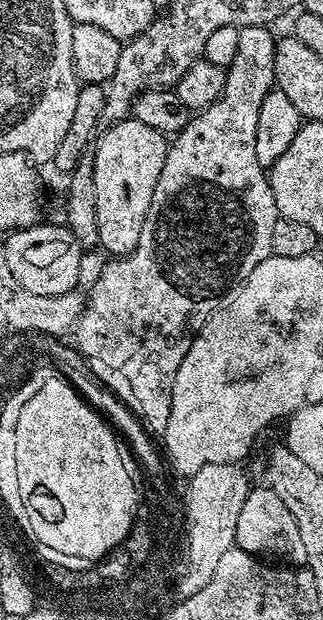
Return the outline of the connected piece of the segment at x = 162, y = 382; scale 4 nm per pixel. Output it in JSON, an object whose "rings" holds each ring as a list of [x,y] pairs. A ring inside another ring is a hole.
{"rings":[[[245,26],[237,35],[237,55],[233,55],[233,63],[226,66],[225,87],[223,94],[207,109],[200,109],[192,116],[191,122],[179,133],[170,138],[165,155],[165,167],[161,167],[161,175],[157,175],[157,191],[153,191],[153,203],[149,203],[149,215],[145,215],[145,223],[141,227],[141,239],[137,239],[137,247],[126,257],[108,260],[108,265],[99,273],[99,278],[91,285],[91,293],[86,294],[86,308],[73,326],[74,348],[92,362],[100,361],[107,369],[116,369],[121,380],[127,384],[133,400],[139,404],[137,413],[144,428],[151,435],[163,435],[169,421],[169,413],[173,402],[173,381],[181,361],[185,359],[190,344],[193,343],[203,324],[216,311],[218,304],[235,284],[241,283],[262,260],[272,256],[273,223],[280,217],[277,203],[273,199],[273,191],[268,174],[257,163],[257,115],[261,112],[261,103],[265,103],[265,95],[276,88],[273,59],[275,58],[276,34],[271,34],[268,26]]]}

